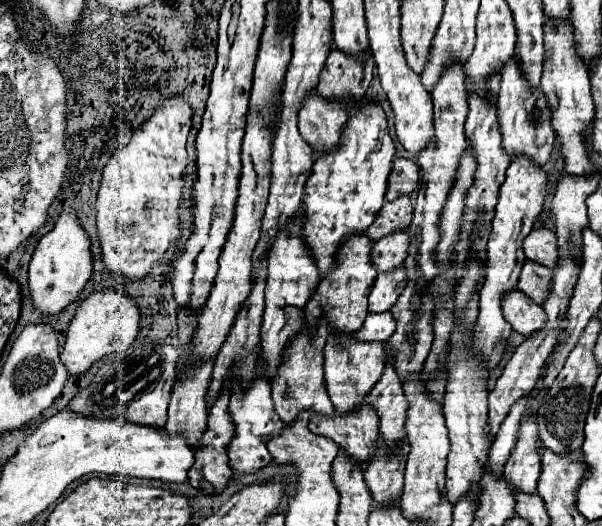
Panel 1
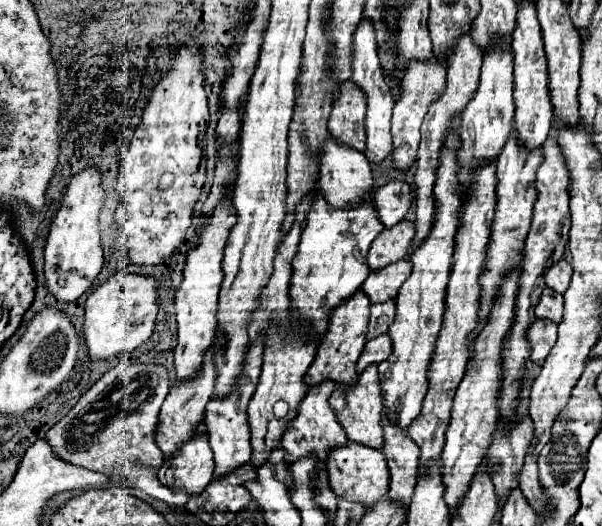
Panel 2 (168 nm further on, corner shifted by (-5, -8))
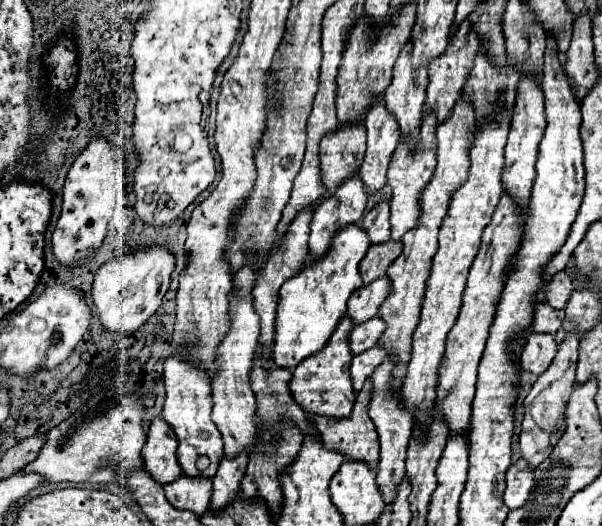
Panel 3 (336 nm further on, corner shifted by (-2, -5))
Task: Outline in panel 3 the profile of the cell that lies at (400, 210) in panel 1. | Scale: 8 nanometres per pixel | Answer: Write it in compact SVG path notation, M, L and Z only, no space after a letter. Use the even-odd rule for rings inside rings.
M386 241L378 245L370 245L366 257L360 261L360 275L364 283L370 283L378 277L384 277L390 263L402 253L402 241Z

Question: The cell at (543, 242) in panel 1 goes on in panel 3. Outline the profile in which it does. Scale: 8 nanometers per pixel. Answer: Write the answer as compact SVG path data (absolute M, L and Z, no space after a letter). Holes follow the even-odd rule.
M558 271L558 273L552 275L552 279L546 283L546 301L548 301L552 307L556 307L556 309L564 309L572 289L574 289L574 285L572 285L572 279L568 277L568 273L566 273L566 271Z

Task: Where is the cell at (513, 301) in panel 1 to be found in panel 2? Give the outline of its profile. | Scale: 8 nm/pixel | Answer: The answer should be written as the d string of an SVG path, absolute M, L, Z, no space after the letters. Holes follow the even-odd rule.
M535 320L533 328L529 328L529 344L531 344L531 360L539 366L543 366L545 358L549 356L551 346L557 340L557 326L553 322Z

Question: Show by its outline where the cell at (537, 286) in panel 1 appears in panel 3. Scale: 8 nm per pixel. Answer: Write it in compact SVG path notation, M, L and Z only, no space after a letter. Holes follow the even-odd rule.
M542 301L540 305L536 305L534 321L532 321L532 331L552 333L554 335L554 331L558 331L558 327L562 325L562 319L564 319L562 309L554 309L546 301Z

